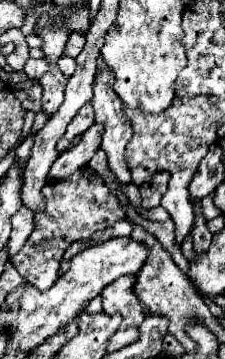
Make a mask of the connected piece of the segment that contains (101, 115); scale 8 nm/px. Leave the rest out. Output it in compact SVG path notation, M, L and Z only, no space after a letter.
M104 67L94 81L92 105L96 123L104 125L100 147L108 153L110 171L122 183L130 183L130 169L124 161L124 149L132 137L132 125L122 111L120 97L112 89L112 73L108 73L108 67Z

